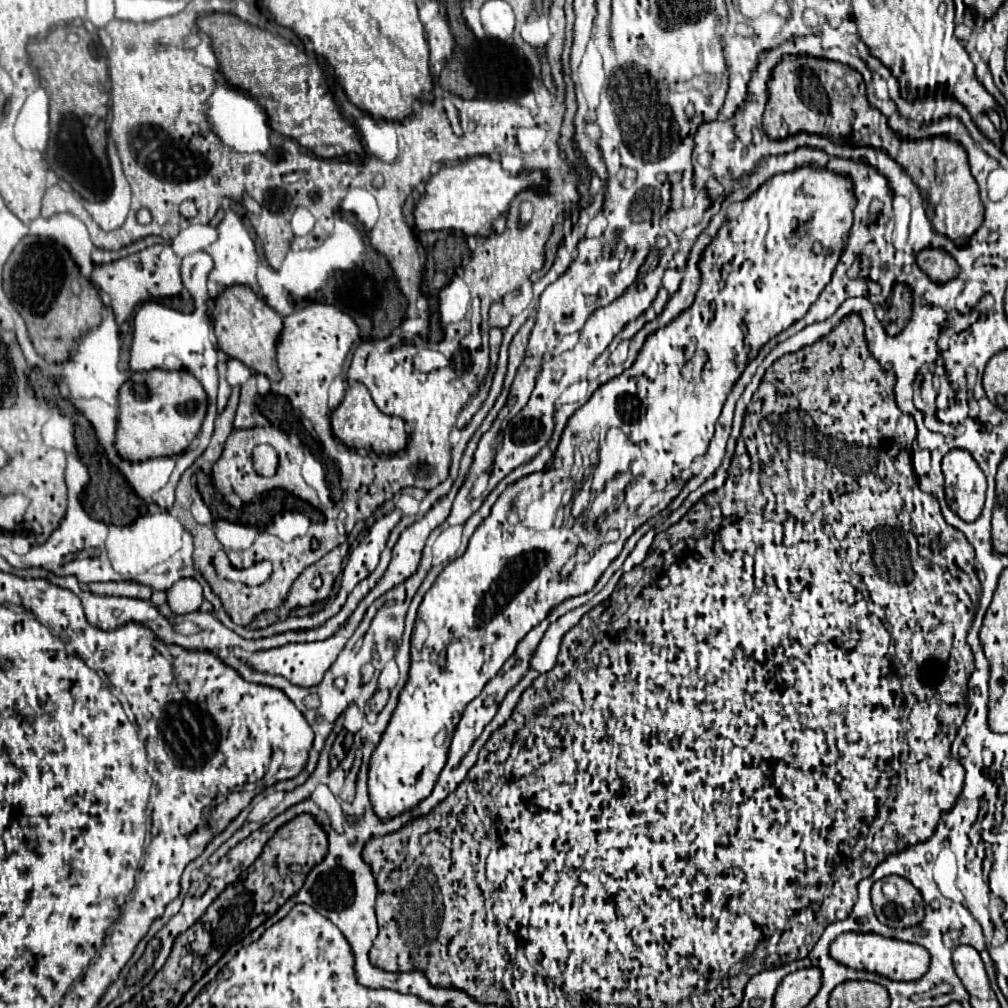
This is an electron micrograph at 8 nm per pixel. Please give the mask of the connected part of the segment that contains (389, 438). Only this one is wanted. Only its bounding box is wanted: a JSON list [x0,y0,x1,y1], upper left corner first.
[331,381,407,453]

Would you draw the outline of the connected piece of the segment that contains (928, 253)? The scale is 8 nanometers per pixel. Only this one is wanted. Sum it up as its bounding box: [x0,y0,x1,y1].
[915,249,959,283]

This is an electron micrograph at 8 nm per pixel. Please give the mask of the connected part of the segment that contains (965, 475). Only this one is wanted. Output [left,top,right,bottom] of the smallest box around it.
[941,449,987,521]

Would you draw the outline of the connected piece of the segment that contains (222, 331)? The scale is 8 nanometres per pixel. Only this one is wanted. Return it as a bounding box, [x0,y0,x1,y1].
[213,285,283,381]

